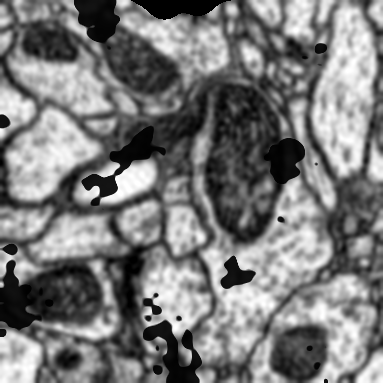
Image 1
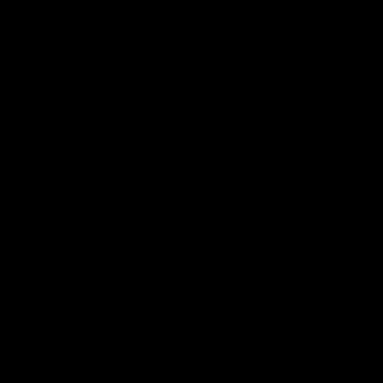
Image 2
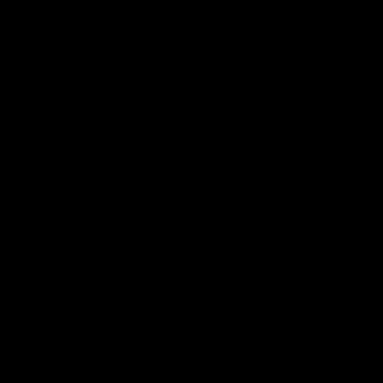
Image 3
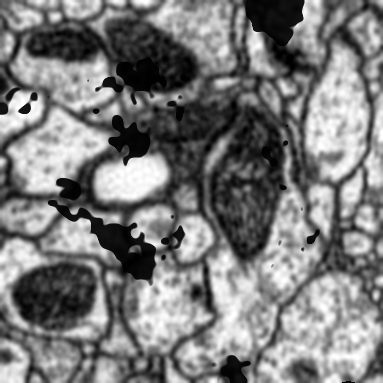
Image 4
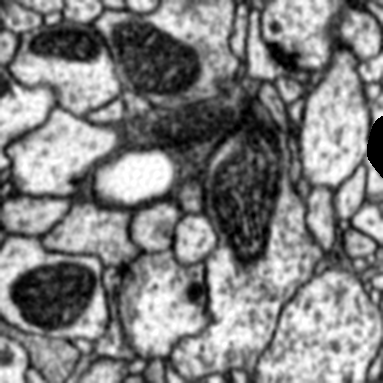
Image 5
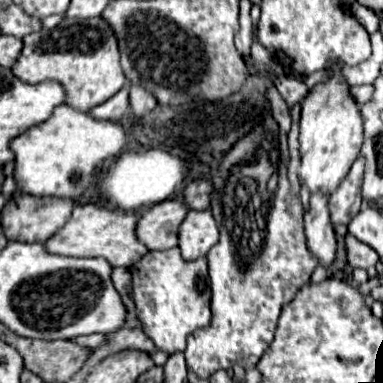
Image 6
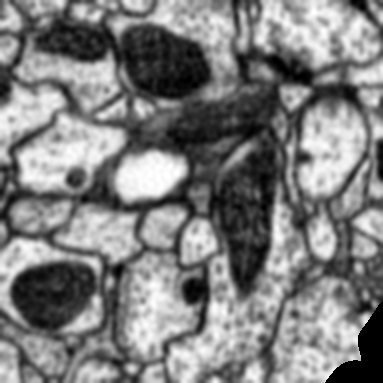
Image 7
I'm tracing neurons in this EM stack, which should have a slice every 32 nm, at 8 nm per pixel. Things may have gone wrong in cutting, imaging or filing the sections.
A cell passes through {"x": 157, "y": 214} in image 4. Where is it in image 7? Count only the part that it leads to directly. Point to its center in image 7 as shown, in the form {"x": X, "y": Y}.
{"x": 161, "y": 226}

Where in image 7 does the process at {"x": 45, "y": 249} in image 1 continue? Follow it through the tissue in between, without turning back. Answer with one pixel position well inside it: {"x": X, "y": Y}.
{"x": 101, "y": 227}

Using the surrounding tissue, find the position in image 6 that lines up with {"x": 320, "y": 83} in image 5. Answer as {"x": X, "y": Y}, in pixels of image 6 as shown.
{"x": 315, "y": 83}

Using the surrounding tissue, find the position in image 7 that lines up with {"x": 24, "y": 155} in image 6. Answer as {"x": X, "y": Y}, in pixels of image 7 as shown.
{"x": 23, "y": 161}

